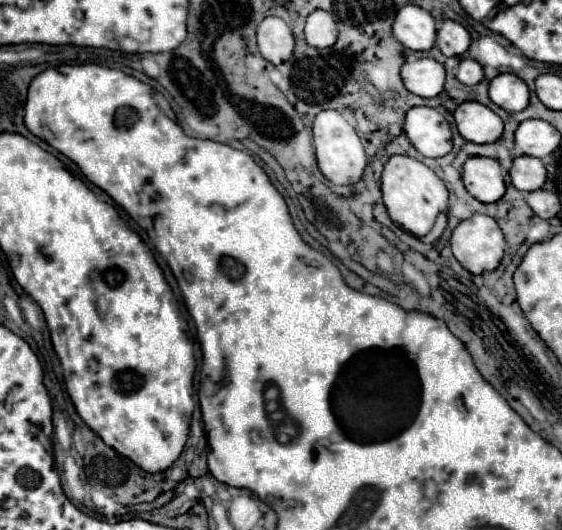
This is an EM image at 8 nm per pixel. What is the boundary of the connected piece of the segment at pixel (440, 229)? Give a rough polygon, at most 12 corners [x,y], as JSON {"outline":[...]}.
{"outline":[[390,157],[388,215],[424,243],[448,225],[448,189],[424,163]]}

